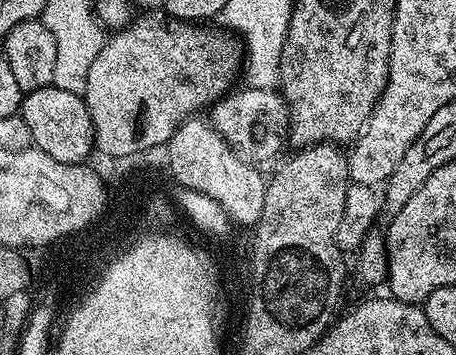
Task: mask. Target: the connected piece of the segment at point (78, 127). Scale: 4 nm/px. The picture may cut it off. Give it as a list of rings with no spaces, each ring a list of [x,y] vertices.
[[[43,87],[27,92],[21,103],[19,114],[26,121],[26,129],[30,129],[32,143],[42,153],[54,157],[54,161],[62,161],[73,165],[85,162],[88,154],[93,154],[92,118],[83,95],[66,93],[66,89]]]

